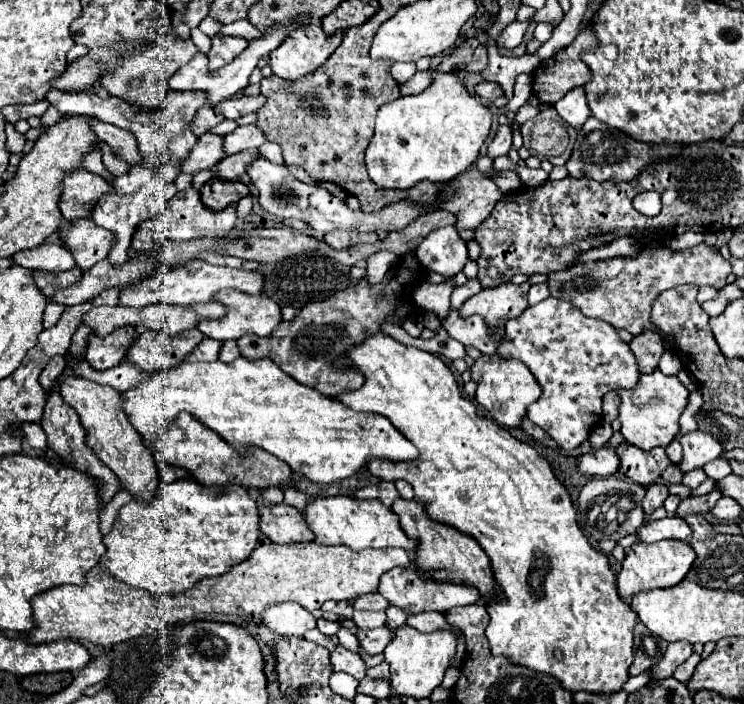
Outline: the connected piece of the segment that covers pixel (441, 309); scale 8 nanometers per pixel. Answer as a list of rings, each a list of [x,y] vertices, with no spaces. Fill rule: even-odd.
[[[446,278],[442,284],[420,284],[414,292],[414,300],[416,304],[424,304],[428,310],[436,312],[442,320],[450,310],[450,294],[454,288],[454,278]]]

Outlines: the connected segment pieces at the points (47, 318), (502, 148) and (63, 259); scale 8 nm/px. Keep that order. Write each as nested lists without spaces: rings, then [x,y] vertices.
[[[48,302],[46,310],[44,310],[44,328],[52,328],[58,322],[60,314],[64,312],[64,308],[66,306],[54,306],[54,302]]]
[[[502,124],[502,126],[498,126],[498,132],[496,132],[496,136],[492,138],[486,154],[488,154],[490,158],[502,156],[502,154],[508,154],[510,146],[512,146],[512,128],[510,128],[510,124]]]
[[[40,244],[32,250],[24,250],[12,256],[14,264],[34,270],[48,270],[48,272],[62,272],[76,266],[72,252],[60,244]]]

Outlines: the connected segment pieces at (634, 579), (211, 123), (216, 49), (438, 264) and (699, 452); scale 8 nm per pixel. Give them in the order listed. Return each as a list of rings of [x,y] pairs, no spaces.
[[[664,540],[664,542],[656,542],[656,544],[636,542],[628,548],[622,568],[618,572],[618,594],[624,600],[630,600],[636,592],[642,592],[642,590],[676,586],[690,570],[694,558],[696,558],[696,554],[694,554],[692,546],[682,540]]]
[[[204,106],[204,108],[198,110],[196,118],[192,120],[192,132],[194,132],[196,136],[206,134],[206,132],[210,132],[210,128],[214,128],[214,126],[216,126],[218,122],[222,122],[222,120],[224,120],[224,118],[222,118],[220,114],[216,114],[216,118],[214,118],[212,106]]]
[[[224,34],[212,36],[212,48],[208,52],[208,58],[210,58],[208,70],[218,70],[230,64],[246,46],[248,46],[248,40],[240,36],[224,36]]]
[[[444,226],[420,242],[416,256],[426,270],[438,272],[442,276],[456,276],[468,260],[468,250],[466,244],[460,242],[456,228]]]
[[[688,432],[680,438],[680,444],[684,448],[684,456],[682,462],[678,464],[678,468],[686,474],[690,470],[696,468],[704,468],[704,464],[708,464],[710,460],[718,458],[722,454],[722,446],[708,434],[708,432]]]

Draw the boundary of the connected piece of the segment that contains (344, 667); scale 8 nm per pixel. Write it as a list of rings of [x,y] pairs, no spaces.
[[[340,644],[336,646],[334,652],[330,652],[330,662],[332,662],[332,670],[346,672],[346,674],[354,676],[356,680],[362,680],[366,676],[366,664],[364,664],[364,660],[358,654],[346,650]]]

